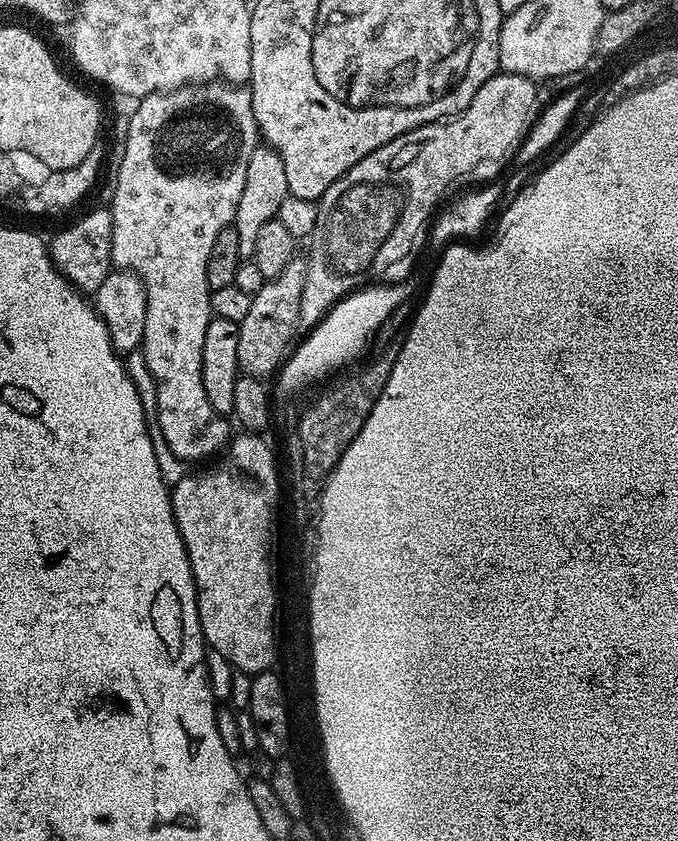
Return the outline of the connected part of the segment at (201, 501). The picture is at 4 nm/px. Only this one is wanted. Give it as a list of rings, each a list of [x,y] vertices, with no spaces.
[[[240,434],[240,437],[233,439],[227,445],[226,451],[223,453],[224,461],[216,464],[213,468],[208,468],[205,472],[196,472],[186,474],[182,478],[182,482],[178,482],[172,489],[172,513],[176,519],[178,530],[184,539],[186,546],[186,554],[188,561],[192,567],[192,581],[196,584],[196,605],[198,606],[198,614],[200,615],[200,629],[204,631],[204,643],[209,649],[218,654],[222,654],[222,658],[226,658],[226,662],[230,662],[233,669],[238,672],[246,672],[254,674],[258,668],[262,668],[268,664],[271,659],[271,632],[269,631],[269,616],[272,609],[271,589],[268,588],[267,574],[267,544],[268,544],[268,522],[264,524],[264,506],[258,500],[258,484],[266,484],[266,488],[272,488],[277,493],[281,491],[282,482],[276,477],[276,460],[272,457],[272,448],[264,441],[265,437],[260,434]]]

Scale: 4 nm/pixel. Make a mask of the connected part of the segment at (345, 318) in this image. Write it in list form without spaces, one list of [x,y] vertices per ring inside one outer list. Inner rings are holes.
[[[388,282],[369,283],[355,292],[349,292],[343,300],[336,301],[328,309],[323,320],[307,333],[308,337],[300,345],[298,345],[299,343],[295,345],[294,351],[287,357],[288,373],[284,376],[290,391],[299,393],[301,390],[323,381],[320,379],[327,372],[332,372],[335,368],[340,368],[343,364],[358,359],[363,354],[368,339],[399,310],[403,300],[411,298],[412,288],[410,285],[384,283]]]

